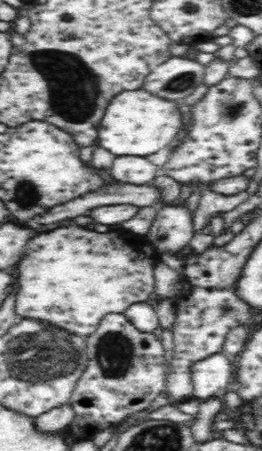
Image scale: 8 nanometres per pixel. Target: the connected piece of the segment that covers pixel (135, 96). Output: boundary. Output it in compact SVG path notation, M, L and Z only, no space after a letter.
M145 88L125 90L111 99L98 130L98 141L111 153L147 157L168 147L184 130L177 100L153 94Z

